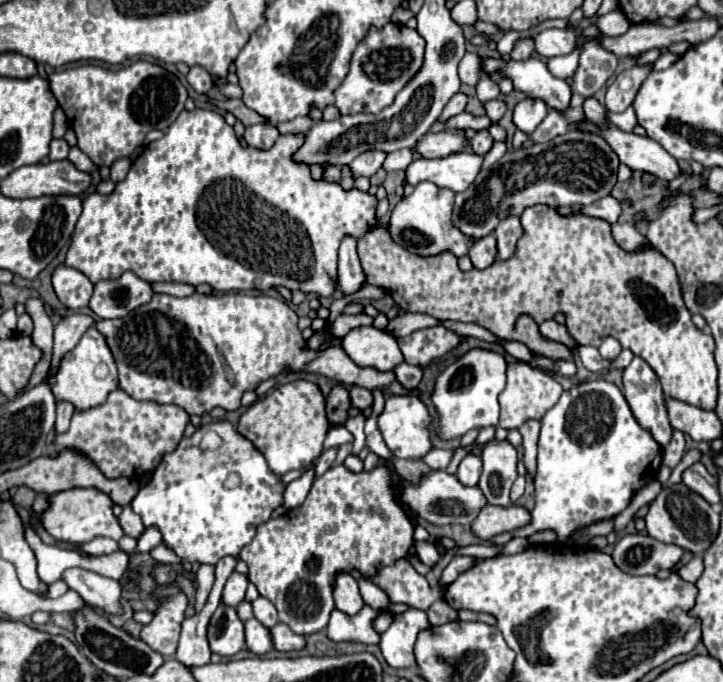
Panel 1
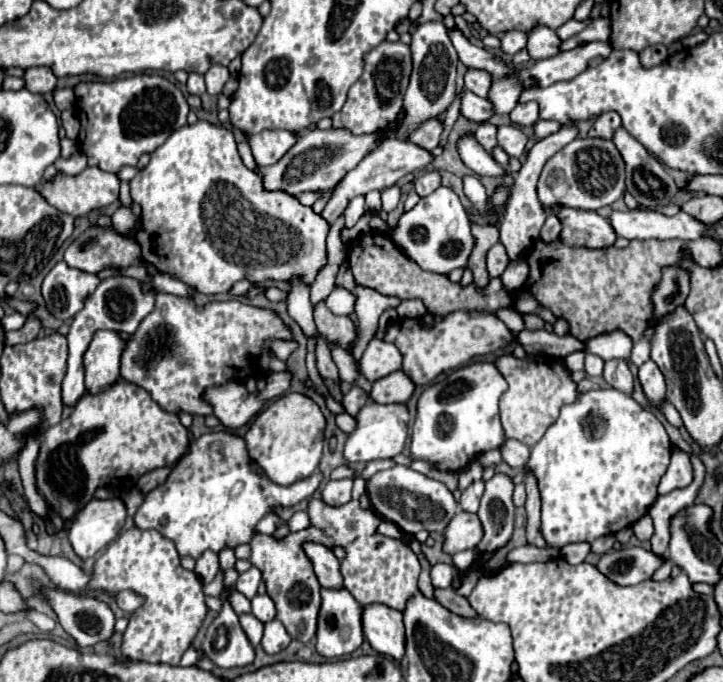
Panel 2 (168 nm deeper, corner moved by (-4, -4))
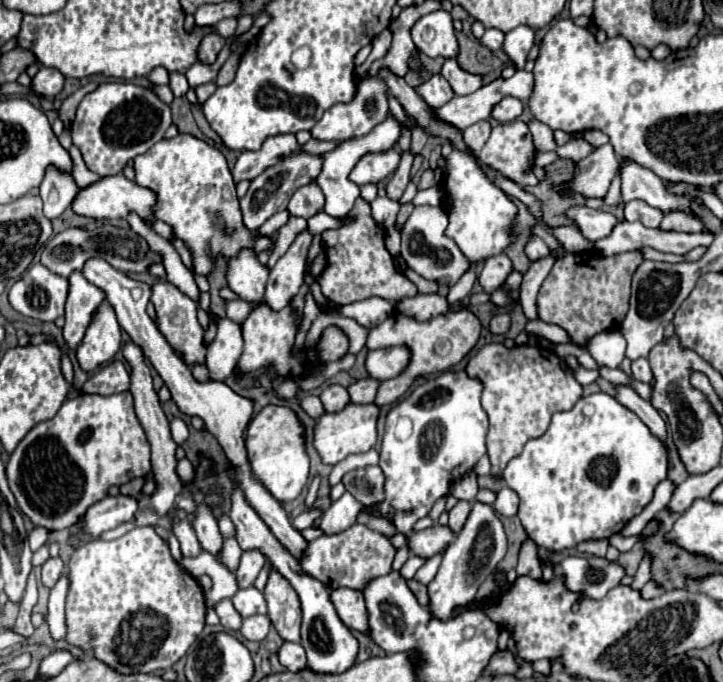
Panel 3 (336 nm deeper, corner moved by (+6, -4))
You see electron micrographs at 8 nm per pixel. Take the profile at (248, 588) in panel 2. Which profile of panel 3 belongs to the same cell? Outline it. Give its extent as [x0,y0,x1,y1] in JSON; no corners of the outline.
[235,550,267,588]

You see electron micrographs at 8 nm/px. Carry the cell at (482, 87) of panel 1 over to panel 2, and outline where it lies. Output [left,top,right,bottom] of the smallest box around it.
[465,68,493,96]

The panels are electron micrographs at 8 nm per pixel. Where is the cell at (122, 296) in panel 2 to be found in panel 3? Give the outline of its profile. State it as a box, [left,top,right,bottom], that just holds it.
[63,272,105,350]

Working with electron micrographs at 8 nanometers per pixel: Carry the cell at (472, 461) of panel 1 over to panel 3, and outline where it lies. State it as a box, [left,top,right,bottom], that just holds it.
[449,500,471,534]

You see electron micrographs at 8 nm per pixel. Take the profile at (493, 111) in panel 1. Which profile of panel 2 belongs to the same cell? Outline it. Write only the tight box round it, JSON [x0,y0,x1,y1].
[461,90,491,122]

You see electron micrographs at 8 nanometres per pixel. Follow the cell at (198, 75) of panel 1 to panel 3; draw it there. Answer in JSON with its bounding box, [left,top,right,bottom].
[169,72,189,98]

